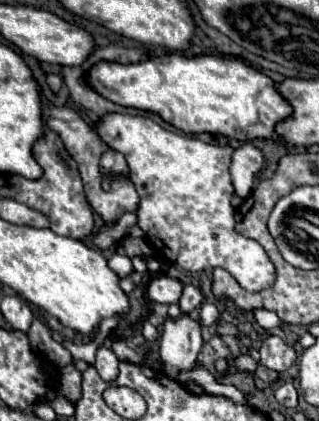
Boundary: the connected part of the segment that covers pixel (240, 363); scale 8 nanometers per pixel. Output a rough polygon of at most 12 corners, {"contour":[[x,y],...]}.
{"contour":[[246,353],[234,357],[234,367],[238,371],[252,371],[256,363]]}

